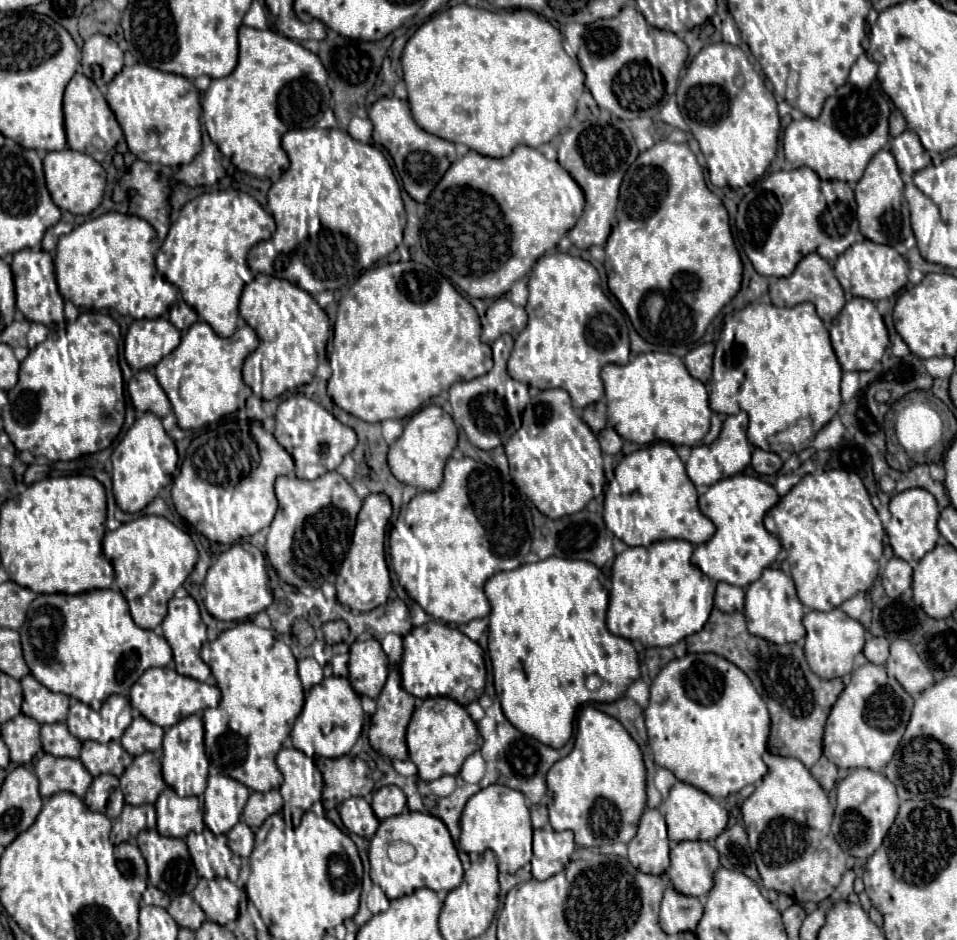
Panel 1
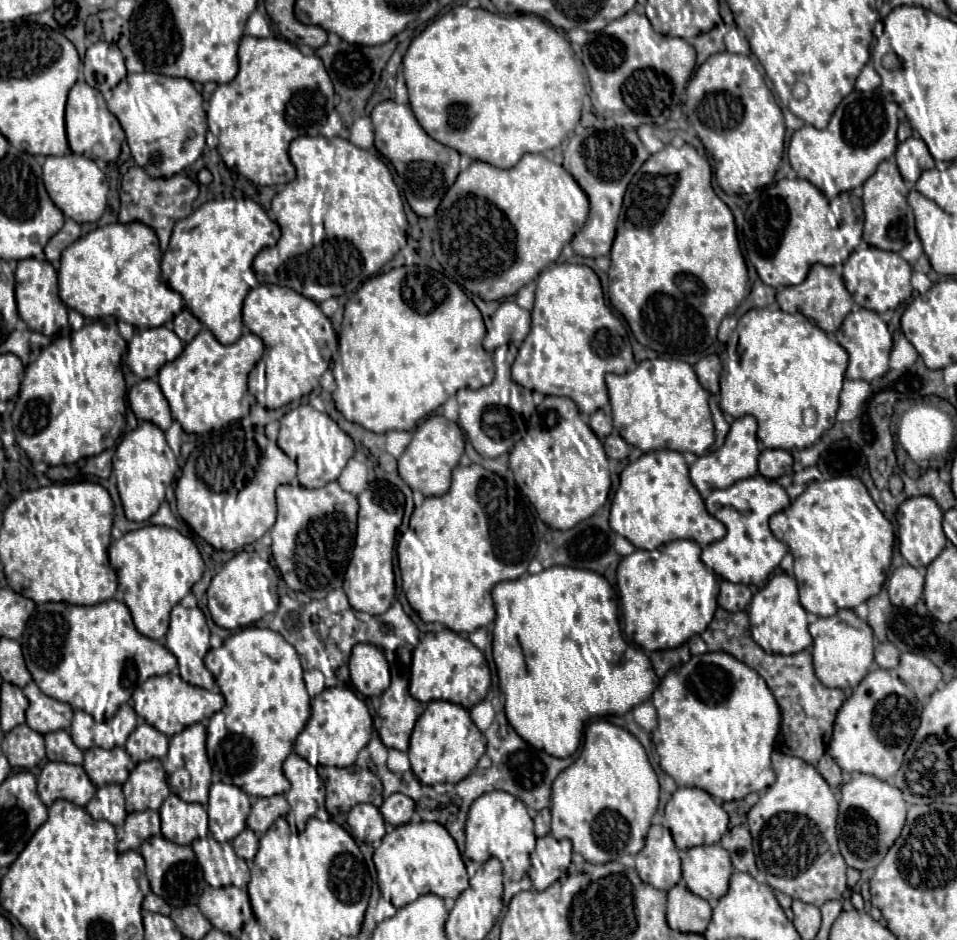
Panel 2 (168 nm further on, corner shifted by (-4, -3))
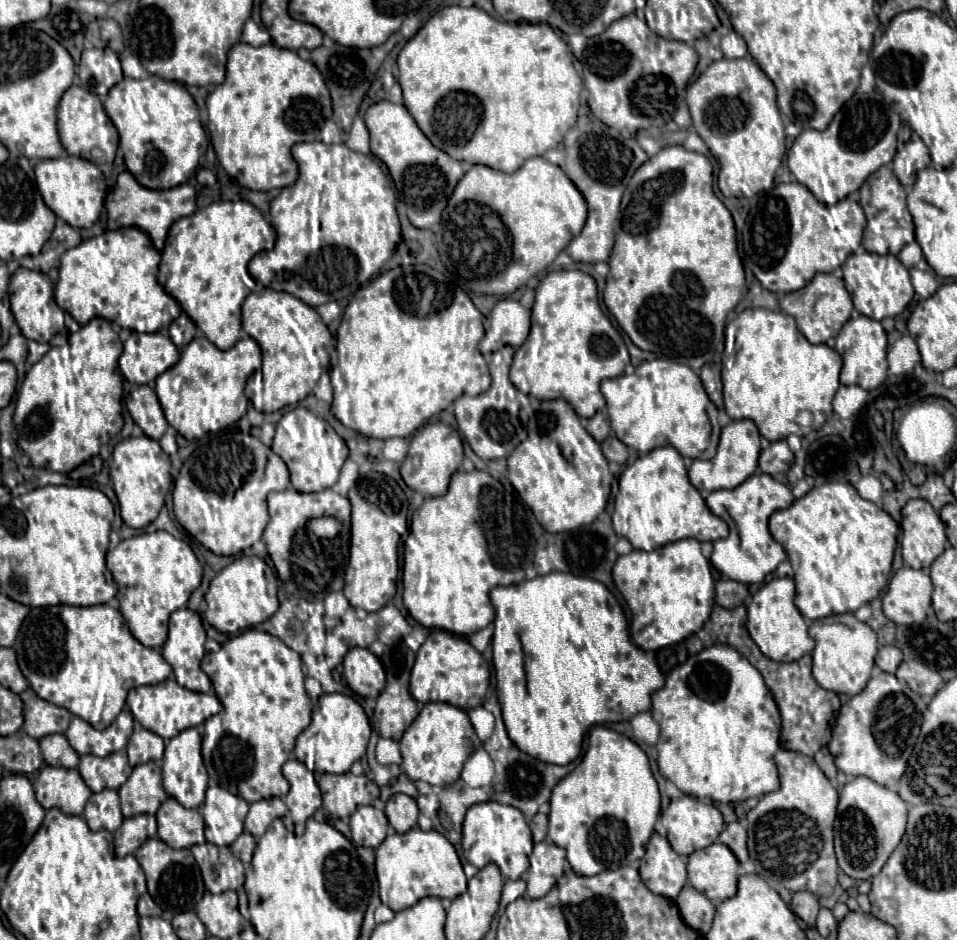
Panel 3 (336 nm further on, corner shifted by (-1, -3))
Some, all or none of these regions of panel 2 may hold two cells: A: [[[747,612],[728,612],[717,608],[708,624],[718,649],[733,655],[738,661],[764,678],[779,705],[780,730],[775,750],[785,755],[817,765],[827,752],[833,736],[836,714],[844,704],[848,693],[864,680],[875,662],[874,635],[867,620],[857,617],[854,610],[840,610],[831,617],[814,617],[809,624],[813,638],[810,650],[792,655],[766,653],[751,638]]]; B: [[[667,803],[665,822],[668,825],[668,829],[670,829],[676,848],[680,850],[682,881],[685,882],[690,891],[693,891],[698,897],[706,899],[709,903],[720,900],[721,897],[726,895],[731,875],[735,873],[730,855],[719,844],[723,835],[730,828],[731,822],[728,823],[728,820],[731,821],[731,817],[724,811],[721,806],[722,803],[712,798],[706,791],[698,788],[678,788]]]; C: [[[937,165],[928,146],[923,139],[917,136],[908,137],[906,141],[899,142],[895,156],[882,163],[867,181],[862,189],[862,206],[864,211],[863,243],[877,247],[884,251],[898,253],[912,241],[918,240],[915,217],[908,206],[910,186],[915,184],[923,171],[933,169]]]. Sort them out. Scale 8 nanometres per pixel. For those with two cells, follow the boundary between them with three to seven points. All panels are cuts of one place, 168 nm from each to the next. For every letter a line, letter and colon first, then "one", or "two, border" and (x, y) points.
A: two, border (810, 650), (815, 675), (826, 686), (841, 688), (846, 692)
B: two, border (718, 844), (700, 844), (680, 851)
C: two, border (894, 157), (901, 177), (910, 185)

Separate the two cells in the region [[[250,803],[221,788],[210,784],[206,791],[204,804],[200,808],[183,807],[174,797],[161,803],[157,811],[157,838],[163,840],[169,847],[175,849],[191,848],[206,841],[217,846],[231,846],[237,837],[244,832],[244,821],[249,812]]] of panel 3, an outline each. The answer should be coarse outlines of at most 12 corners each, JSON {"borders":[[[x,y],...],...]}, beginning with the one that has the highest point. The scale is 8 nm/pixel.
{"borders":[[[210,784],[200,806],[207,842],[231,846],[250,803]],[[174,797],[156,814],[157,838],[175,849],[205,843],[200,808]]]}

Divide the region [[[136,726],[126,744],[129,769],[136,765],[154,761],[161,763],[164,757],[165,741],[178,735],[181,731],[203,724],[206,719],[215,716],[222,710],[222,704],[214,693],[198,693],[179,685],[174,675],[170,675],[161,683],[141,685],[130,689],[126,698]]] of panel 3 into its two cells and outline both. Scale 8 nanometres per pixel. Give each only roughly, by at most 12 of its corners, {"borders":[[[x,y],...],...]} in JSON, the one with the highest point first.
{"borders":[[[174,675],[130,689],[135,723],[167,741],[222,710]],[[136,723],[125,748],[129,769],[161,763],[163,738]]]}

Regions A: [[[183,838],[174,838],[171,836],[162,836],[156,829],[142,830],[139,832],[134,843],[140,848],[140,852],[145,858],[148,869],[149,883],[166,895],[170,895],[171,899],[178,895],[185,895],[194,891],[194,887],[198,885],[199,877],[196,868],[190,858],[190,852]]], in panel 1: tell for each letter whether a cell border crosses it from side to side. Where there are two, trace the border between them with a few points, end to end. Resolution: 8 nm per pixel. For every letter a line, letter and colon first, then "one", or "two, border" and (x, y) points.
A: one

